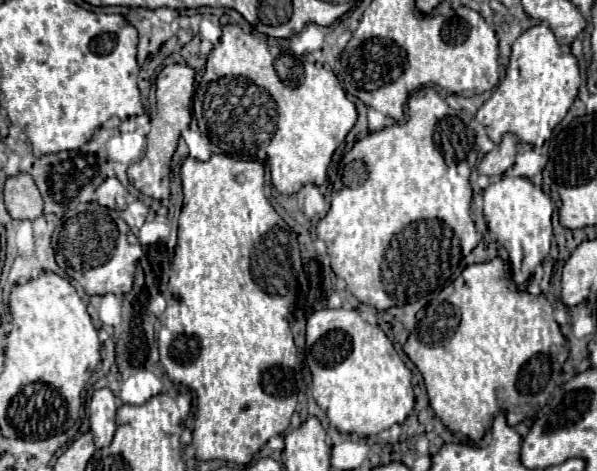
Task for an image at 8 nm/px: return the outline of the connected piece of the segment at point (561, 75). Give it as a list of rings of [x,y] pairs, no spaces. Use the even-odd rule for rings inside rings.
[[[540,23],[524,31],[512,45],[506,77],[492,97],[478,109],[476,119],[484,125],[486,135],[494,143],[500,143],[504,133],[514,133],[518,141],[542,147],[572,107],[578,87],[580,67],[576,57],[558,45],[548,25]]]

